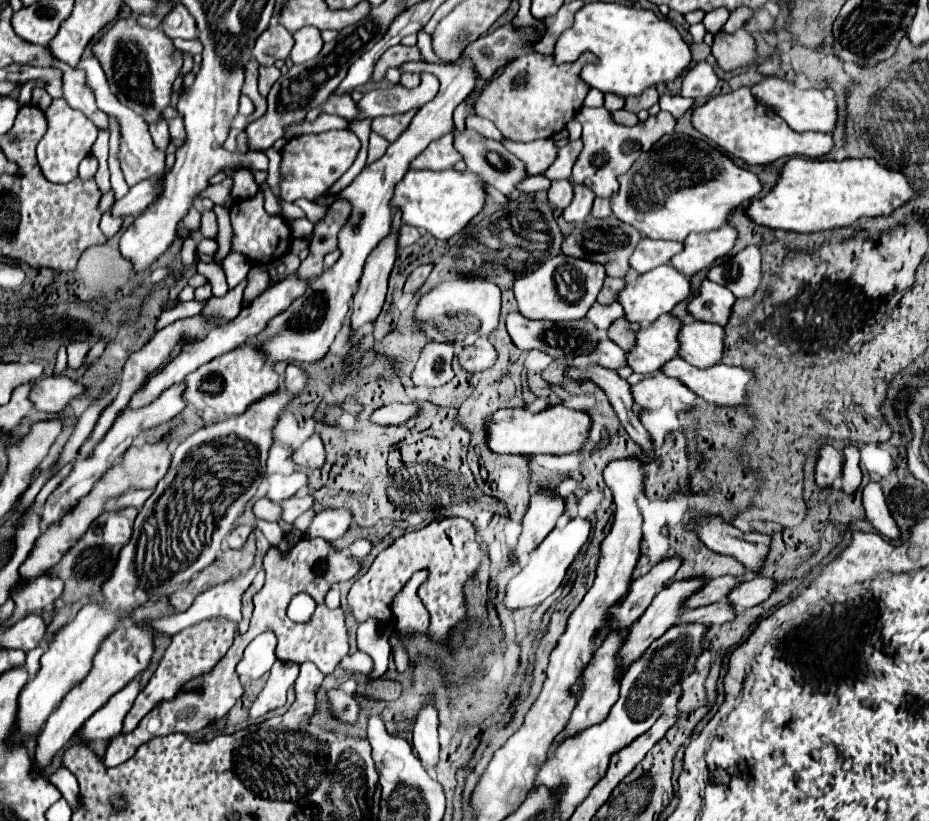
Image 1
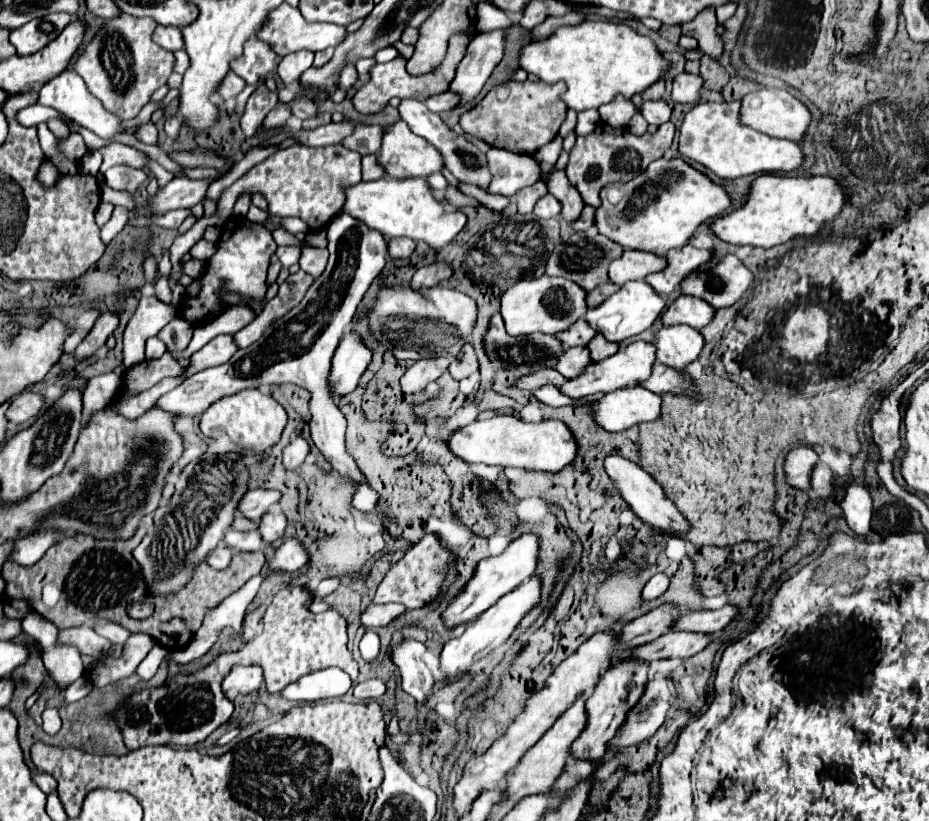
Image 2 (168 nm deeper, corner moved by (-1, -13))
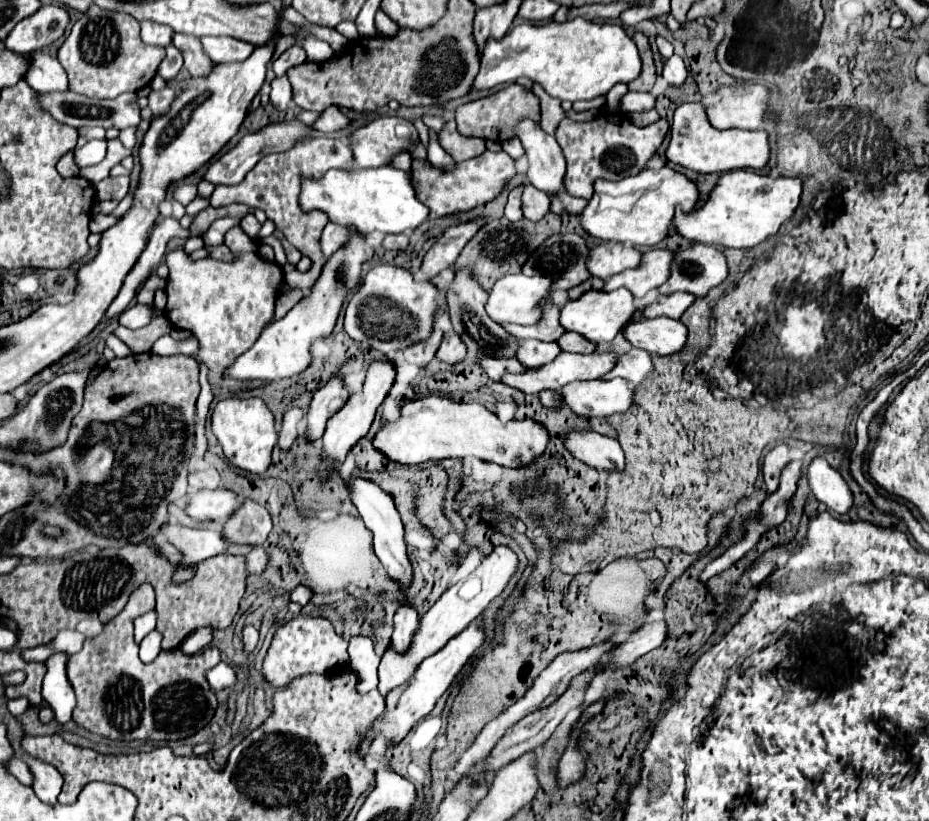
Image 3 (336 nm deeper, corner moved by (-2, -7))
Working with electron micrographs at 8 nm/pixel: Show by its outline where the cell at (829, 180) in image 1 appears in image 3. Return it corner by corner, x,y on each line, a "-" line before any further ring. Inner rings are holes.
729,171
721,173
715,187
709,191
707,201
689,213
677,213
673,217
673,227
677,235
709,243
717,247
735,247
747,249
755,247
769,235
775,235
783,221
787,221
797,209
801,199
801,179
791,177
769,177
757,175
755,171

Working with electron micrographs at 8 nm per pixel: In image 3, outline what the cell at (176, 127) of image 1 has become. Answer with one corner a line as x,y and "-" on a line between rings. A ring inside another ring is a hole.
165,87
165,89
161,89
161,91
151,91
151,93
147,95
147,99
149,99
149,109
153,111
153,115
167,113
173,97
175,97
175,91
169,89
169,87

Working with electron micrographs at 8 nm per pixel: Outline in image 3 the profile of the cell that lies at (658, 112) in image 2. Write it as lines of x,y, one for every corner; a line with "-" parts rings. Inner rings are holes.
629,91
619,101
619,109
623,113
641,113
641,111
649,111
653,107
655,107
655,97
651,93
633,93
633,91

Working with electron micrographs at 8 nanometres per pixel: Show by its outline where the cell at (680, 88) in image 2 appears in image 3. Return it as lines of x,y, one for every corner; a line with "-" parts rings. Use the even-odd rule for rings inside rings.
671,55
669,59
665,59
665,63
663,63
663,79
673,87
679,87
679,85
685,83
687,67
685,67
685,63
683,63
683,59
679,55

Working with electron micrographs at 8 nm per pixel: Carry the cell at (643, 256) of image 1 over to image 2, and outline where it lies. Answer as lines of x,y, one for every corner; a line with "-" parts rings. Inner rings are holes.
626,249
620,259
612,261
612,265
608,269
608,275
610,275
612,283
624,285
624,281
646,279
648,275
664,269
664,265
666,265
666,259
656,257
654,253

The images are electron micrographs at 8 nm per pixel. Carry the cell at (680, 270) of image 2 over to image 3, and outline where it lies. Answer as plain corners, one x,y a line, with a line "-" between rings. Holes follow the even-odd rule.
651,249
643,253
641,267
623,271
619,275
613,275
613,279
607,279
601,291
613,291
613,289
629,289
633,297
641,299
649,291
657,289
661,283
669,277
669,265
673,261
673,251
667,249

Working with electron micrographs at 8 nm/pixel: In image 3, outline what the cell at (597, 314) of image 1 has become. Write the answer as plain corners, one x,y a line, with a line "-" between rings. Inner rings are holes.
545,305
545,315
535,325
501,325
515,339
541,339
541,341
557,341
563,335
559,325
559,309

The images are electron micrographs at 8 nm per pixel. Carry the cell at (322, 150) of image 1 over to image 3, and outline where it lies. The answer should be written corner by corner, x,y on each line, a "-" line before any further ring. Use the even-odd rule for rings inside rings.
315,137
315,139
303,139
297,141
289,151
281,153
269,153
259,159
259,163
245,175
245,179
239,185
217,185
213,195
209,197
211,207
223,207
231,203
243,203
249,209
263,209
267,213
267,219
275,223
277,231
285,235
285,239
301,251
301,255
311,259
311,269
307,273
287,273
285,283
291,289
309,291
313,283
317,281
317,275
321,275
321,267
327,263
325,255
321,253
319,239
321,231
327,225
327,215
321,211
303,213
299,209
299,191
301,191
301,177
309,179
321,179
325,171
329,169
353,169
353,155
351,149
343,139
333,137

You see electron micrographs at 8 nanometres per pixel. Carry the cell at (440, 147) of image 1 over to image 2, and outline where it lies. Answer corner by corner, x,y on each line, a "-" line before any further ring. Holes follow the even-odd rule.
396,121
384,133
378,163
386,173
396,179
428,177
430,173
444,169
444,159
424,137
416,137
404,121

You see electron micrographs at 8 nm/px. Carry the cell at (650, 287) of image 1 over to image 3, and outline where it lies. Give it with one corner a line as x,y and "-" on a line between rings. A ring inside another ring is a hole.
627,289
603,293
603,291
587,291
579,299
569,301
559,315
559,325
565,331
575,331
581,337
585,337
591,343
601,343
601,341
613,341
615,335
629,323
631,315
637,309
633,307
633,295

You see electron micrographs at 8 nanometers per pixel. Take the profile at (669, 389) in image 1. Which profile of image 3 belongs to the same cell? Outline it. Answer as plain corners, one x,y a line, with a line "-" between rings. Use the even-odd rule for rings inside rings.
593,379
569,383
561,389
565,405
583,417
609,417
623,413
633,403
633,391
625,379

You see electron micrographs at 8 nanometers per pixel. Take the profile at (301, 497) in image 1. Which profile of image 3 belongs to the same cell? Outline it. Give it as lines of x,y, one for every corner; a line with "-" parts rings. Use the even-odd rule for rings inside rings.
243,499
241,507
223,523
223,537
227,543
259,547
271,533
271,515
265,507
251,499

